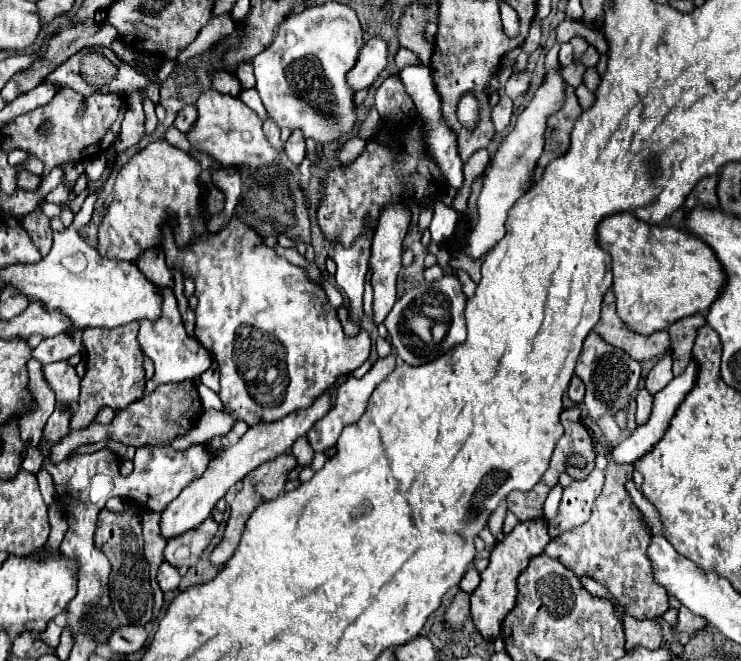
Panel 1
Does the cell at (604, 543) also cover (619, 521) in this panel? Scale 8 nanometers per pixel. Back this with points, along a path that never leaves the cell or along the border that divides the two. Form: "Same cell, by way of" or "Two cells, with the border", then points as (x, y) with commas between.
Same cell, by way of (610, 532)

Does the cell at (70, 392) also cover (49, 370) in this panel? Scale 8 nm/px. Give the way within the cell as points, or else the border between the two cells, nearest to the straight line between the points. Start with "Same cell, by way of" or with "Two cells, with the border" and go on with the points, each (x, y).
Same cell, by way of (58, 384)

